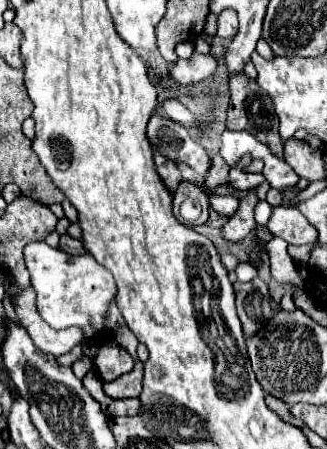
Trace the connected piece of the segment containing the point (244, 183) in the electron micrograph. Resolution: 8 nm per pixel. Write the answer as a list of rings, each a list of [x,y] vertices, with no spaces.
[[[242,157],[236,165],[230,167],[228,171],[228,185],[240,189],[240,191],[250,191],[254,187],[258,187],[260,183],[264,183],[264,175],[262,173],[246,173],[246,165],[250,165],[250,157]]]

